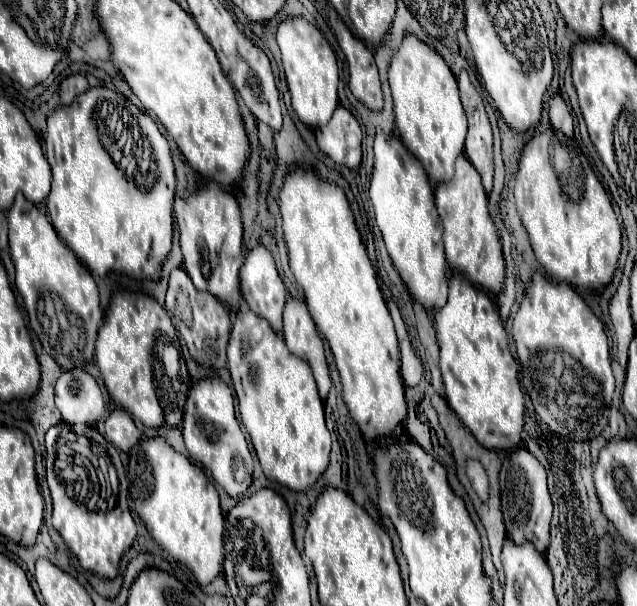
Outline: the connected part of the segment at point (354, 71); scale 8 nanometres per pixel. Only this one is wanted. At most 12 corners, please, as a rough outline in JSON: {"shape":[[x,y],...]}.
{"shape":[[338,16],[330,28],[348,60],[352,94],[372,112],[382,90],[372,52]]}

